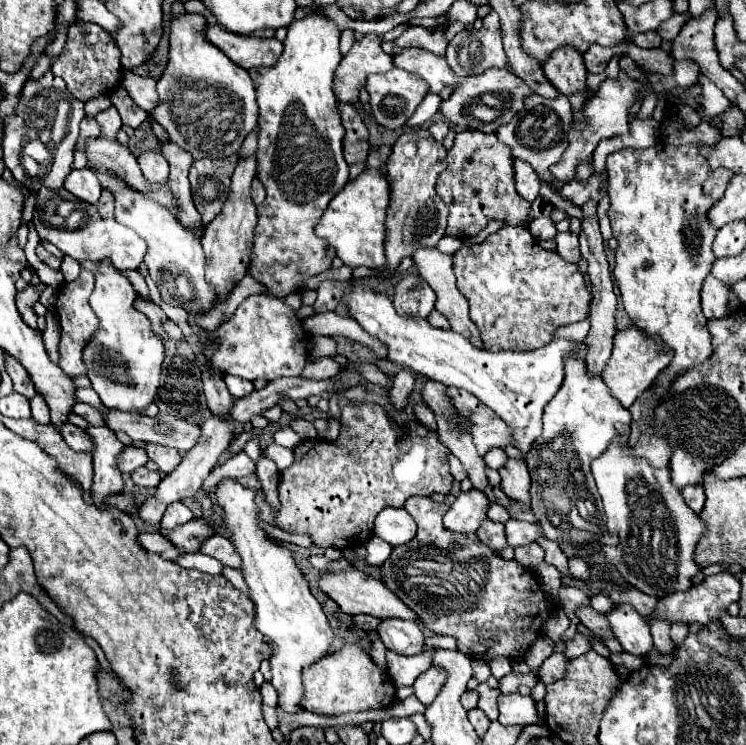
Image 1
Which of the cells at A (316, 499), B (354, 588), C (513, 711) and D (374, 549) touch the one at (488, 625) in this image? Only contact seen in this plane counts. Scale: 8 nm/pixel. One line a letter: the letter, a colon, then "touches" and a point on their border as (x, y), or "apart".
A: touches (412, 496)
B: touches (401, 600)
C: apart
D: touches (386, 558)

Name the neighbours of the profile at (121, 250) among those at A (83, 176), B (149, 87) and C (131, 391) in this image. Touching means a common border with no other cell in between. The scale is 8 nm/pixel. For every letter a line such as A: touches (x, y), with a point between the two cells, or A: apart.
A: touches (77, 196)
B: apart
C: touches (112, 265)

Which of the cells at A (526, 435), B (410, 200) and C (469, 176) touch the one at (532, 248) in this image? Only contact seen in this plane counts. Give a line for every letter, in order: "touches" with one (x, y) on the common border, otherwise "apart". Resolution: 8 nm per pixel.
A: touches (517, 349)
B: apart
C: touches (515, 225)

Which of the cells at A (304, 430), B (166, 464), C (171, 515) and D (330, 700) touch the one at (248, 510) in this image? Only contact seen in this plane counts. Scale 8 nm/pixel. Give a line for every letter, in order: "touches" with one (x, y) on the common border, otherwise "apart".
A: apart
B: apart
C: apart
D: touches (301, 679)

